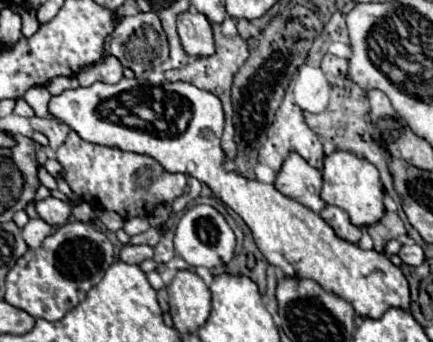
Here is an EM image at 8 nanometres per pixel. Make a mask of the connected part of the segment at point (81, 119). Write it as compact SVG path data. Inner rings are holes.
M121 78L117 84L95 82L89 88L79 86L51 96L47 108L53 118L67 124L87 142L119 148L123 152L147 154L167 172L189 174L207 184L225 206L233 208L243 218L269 264L281 268L289 276L317 280L325 290L345 298L355 308L357 316L381 318L383 310L391 306L409 310L409 282L401 268L391 264L385 254L363 250L339 238L319 214L283 196L275 186L261 184L259 180L245 178L225 168L227 158L221 148L225 114L215 94L187 82L171 84L171 100L169 96L161 102L151 100L155 118L143 120L133 112L133 106L147 100L147 90L147 84L143 80L137 82L137 78Z

